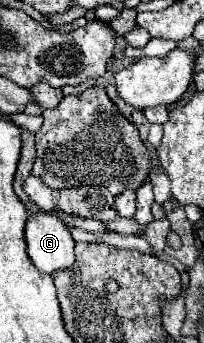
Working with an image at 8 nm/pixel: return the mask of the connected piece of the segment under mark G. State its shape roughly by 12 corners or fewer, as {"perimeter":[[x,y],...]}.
{"perimeter":[[30,214],[28,256],[40,272],[74,264],[74,240],[52,214]]}

